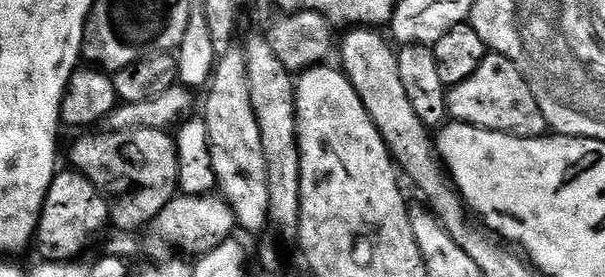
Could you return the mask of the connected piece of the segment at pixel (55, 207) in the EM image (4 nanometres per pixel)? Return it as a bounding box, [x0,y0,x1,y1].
[35,167,111,261]

